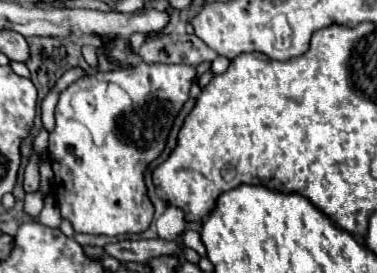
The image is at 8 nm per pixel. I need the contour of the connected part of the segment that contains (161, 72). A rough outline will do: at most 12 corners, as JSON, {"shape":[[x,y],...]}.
{"shape":[[134,63],[62,91],[48,153],[76,233],[148,229],[144,169],[190,65]]}

